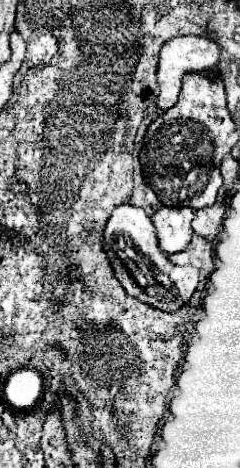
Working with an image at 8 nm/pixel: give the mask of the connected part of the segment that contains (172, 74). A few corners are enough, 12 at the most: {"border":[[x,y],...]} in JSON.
{"border":[[178,36],[160,50],[158,108],[178,102],[184,74],[220,76],[220,44]]}

